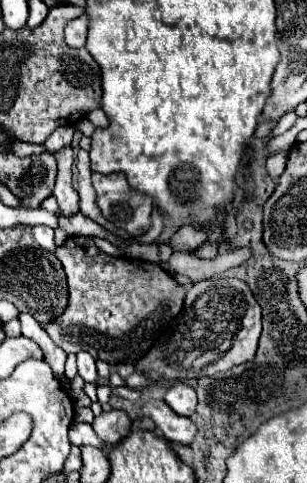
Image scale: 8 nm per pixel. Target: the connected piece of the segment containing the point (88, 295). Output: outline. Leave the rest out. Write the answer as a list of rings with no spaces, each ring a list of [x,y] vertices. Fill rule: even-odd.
[[[69,236],[63,246],[57,248],[57,258],[65,268],[67,286],[69,286],[69,302],[65,312],[43,326],[43,330],[51,336],[51,340],[61,346],[67,354],[77,354],[81,350],[89,352],[97,360],[105,360],[111,366],[119,362],[135,362],[141,358],[149,346],[155,342],[157,332],[169,320],[173,320],[183,308],[183,300],[187,294],[185,286],[179,286],[173,276],[169,276],[159,264],[143,262],[137,258],[111,258],[103,254],[93,238],[87,236]]]

